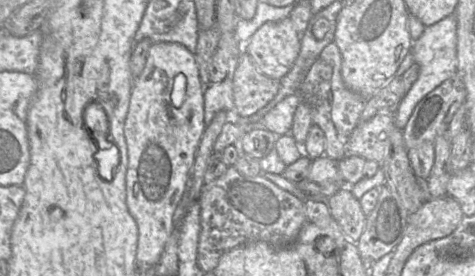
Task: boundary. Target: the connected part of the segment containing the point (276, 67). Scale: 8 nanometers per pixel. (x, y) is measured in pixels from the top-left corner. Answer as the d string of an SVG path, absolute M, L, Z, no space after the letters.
M290 17L265 22L244 44L258 70L280 80L293 67L301 50L301 39Z

